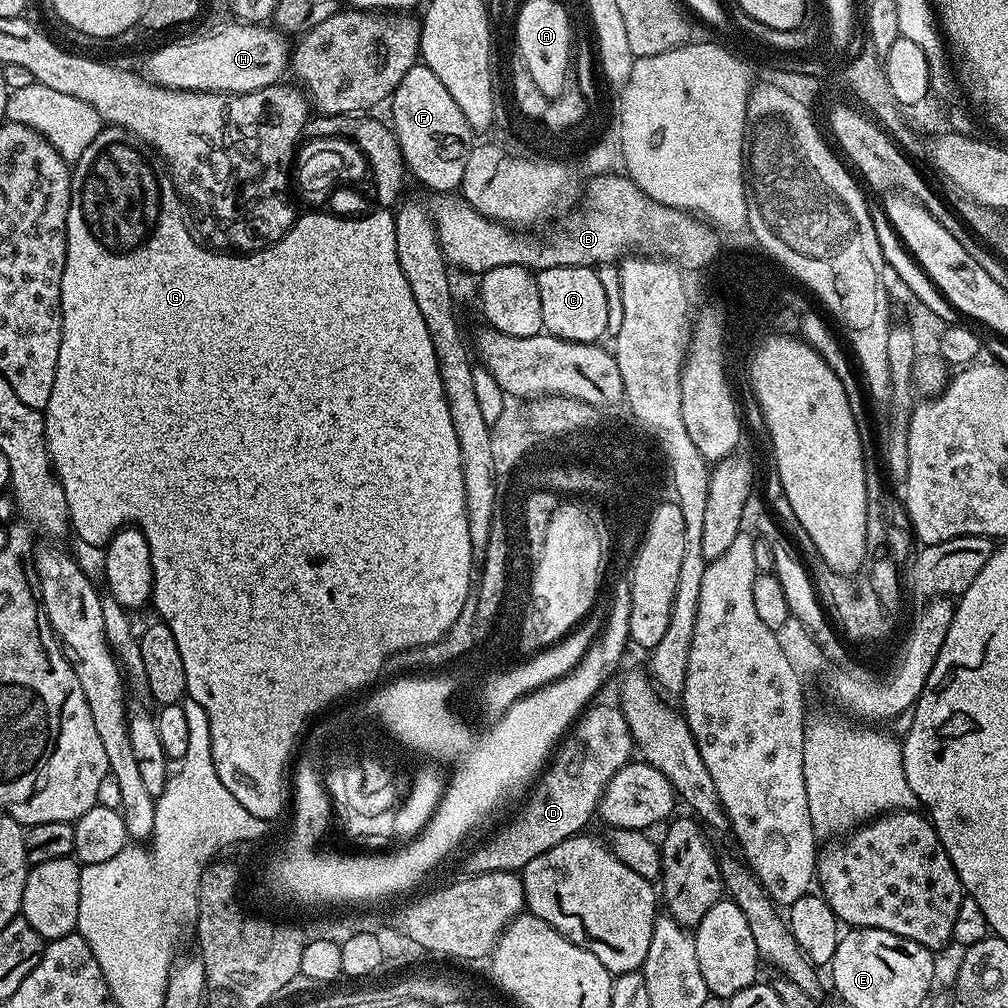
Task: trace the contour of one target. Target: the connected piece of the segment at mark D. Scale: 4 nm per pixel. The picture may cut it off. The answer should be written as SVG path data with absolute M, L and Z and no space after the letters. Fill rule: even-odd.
M593 703L572 724L570 731L564 736L562 743L555 749L550 763L540 773L534 787L526 796L524 809L505 826L501 832L496 832L477 852L468 856L469 873L478 872L514 872L519 873L538 854L546 854L550 846L558 846L558 842L566 842L566 838L579 836L584 828L591 822L592 816L597 815L600 799L604 797L604 791L614 776L633 759L634 743L630 726L619 706L613 704Z

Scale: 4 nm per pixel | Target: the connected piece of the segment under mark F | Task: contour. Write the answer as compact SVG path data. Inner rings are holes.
M422 62L413 64L410 70L398 82L398 86L392 92L390 105L392 104L392 120L390 127L396 133L396 140L400 144L400 153L404 156L405 169L420 184L425 184L435 194L452 194L459 189L462 182L462 174L466 174L466 158L472 153L474 147L474 129L466 122L466 114L458 110L458 102L450 98L446 86L442 81Z

